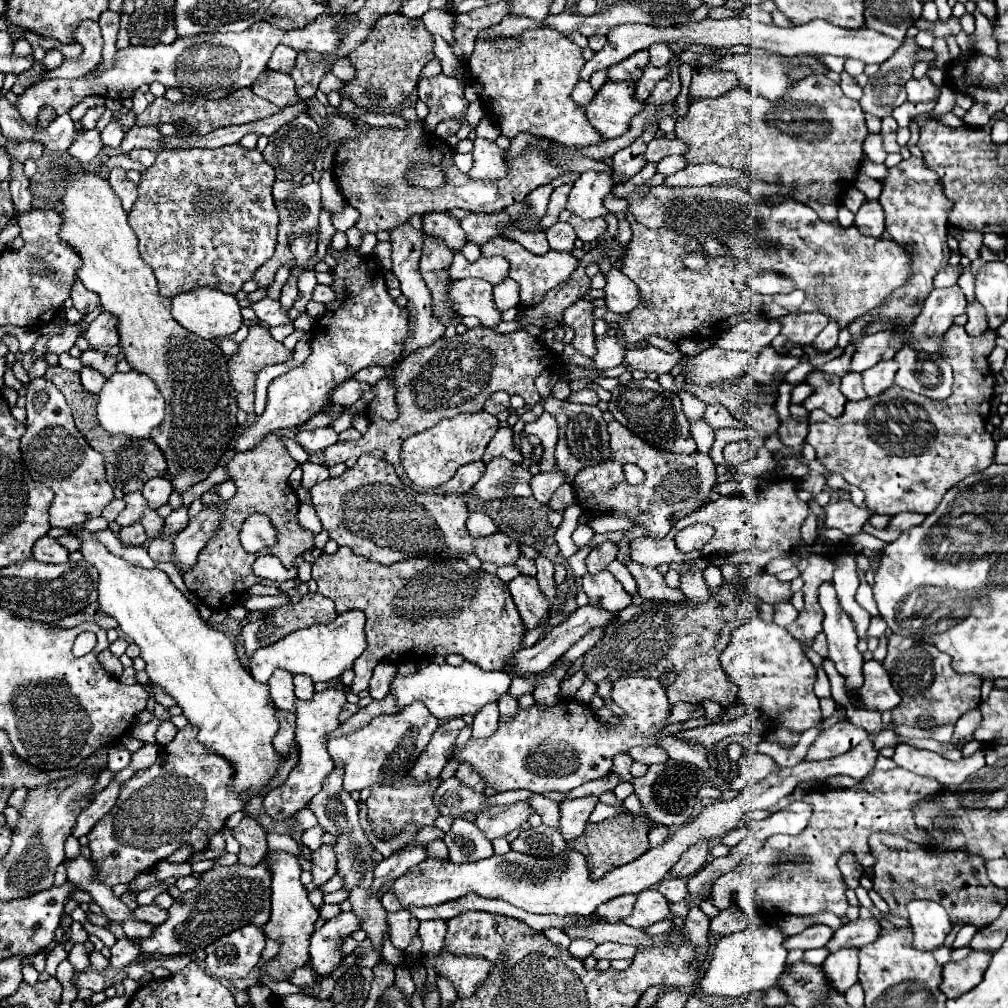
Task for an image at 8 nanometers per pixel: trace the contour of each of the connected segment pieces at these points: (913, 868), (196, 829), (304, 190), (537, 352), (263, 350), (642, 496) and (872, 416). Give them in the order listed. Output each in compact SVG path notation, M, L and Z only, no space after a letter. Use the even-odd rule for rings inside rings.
M874 832L868 838L870 854L876 858L874 868L874 892L890 906L890 914L906 918L908 900L936 900L942 904L952 922L974 924L976 928L984 928L992 920L996 920L1006 906L1006 890L996 888L984 868L984 860L968 860L964 852L950 852L934 856L924 846L914 844L898 834Z
M186 724L170 744L160 748L158 758L150 768L138 770L122 784L116 806L90 830L92 862L98 868L100 880L106 880L110 886L128 884L136 874L154 868L162 858L166 860L184 844L192 846L192 852L202 852L210 838L224 828L228 814L242 810L242 806L244 804L228 792L228 762L222 756L212 756L212 752L196 740L196 726Z
M312 182L312 184L306 184L306 186L298 186L298 188L294 188L294 192L292 192L292 196L290 196L290 200L286 200L284 204L278 204L278 210L280 210L280 224L278 224L278 244L276 244L276 252L274 252L274 256L266 262L266 264L262 264L258 270L256 270L256 274L254 274L254 280L262 286L262 288L266 288L266 286L270 286L272 282L274 282L274 274L276 274L276 270L280 268L280 266L284 266L284 264L288 264L288 266L292 266L292 252L290 252L290 248L288 248L288 234L290 232L296 232L296 234L318 234L319 226L320 226L320 186L316 184L316 182Z
M476 326L464 334L456 334L452 338L440 338L436 340L432 346L426 348L418 348L416 352L408 354L406 358L402 358L400 362L396 362L392 366L392 374L390 374L390 382L396 388L396 404L398 404L398 418L388 422L388 420L370 420L368 432L356 440L356 442L336 442L332 446L328 446L324 450L324 462L322 466L330 468L338 462L346 462L348 458L358 458L360 454L372 454L378 458L384 458L386 462L394 464L398 468L398 476L404 478L406 482L406 474L402 472L402 462L400 462L400 448L402 442L418 432L424 432L432 426L436 426L440 420L444 418L454 418L456 414L464 414L464 412L480 412L484 402L496 392L496 390L506 390L508 394L520 394L528 406L534 406L538 402L538 390L534 386L536 376L550 366L550 360L558 360L553 353L546 350L542 346L538 346L536 336L532 336L526 330L518 330L512 334L496 334L484 326Z
M258 324L250 326L250 334L240 342L240 348L234 356L228 358L230 382L236 390L238 408L246 414L254 414L254 378L268 366L286 362L292 356L282 342L276 342L270 332Z
M620 422L608 424L610 432L610 458L596 466L582 468L574 478L576 500L582 508L598 512L598 514L620 514L632 518L642 526L648 536L664 538L668 530L692 510L698 510L706 504L708 496L716 484L716 464L710 456L694 452L694 454L674 454L668 450L652 448L652 444L638 438L632 430L628 430ZM634 462L646 472L646 480L638 486L626 484L622 476L622 464Z
M954 324L948 330L940 346L940 356L946 358L954 370L954 388L952 396L942 402L916 396L900 386L892 386L892 392L880 394L876 398L846 402L844 414L838 418L828 416L824 410L812 410L808 416L806 442L814 446L816 460L820 460L826 470L836 472L850 484L858 486L866 494L864 504L872 510L872 514L896 516L900 512L932 512L948 488L964 480L964 476L982 472L992 464L996 444L992 434L984 430L984 424L990 414L990 398L996 384L996 376L988 366L988 354L996 346L994 340L994 332L986 332L980 338L970 338L964 326Z

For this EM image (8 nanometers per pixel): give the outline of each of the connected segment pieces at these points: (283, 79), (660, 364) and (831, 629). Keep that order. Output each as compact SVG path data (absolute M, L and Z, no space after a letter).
M274 72L268 78L268 82L252 84L252 90L256 92L256 96L270 100L278 108L286 108L286 106L294 106L298 102L304 102L296 92L296 84L294 84L292 76L282 74L282 72Z
M648 346L646 350L628 350L624 356L624 366L630 370L644 370L644 372L656 372L656 374L668 374L678 360L682 358L680 352L666 354L654 346Z
M832 582L820 586L818 602L824 610L824 634L828 638L828 658L834 662L836 670L846 678L846 688L856 688L862 680L862 654L858 652L858 634L852 618L844 612L838 602Z

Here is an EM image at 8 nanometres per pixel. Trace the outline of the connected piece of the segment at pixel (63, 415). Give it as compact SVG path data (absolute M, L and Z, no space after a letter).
M30 378L26 386L26 412L26 432L20 438L20 452L32 480L46 484L54 492L48 508L50 526L70 530L92 516L100 516L102 508L114 498L112 486L106 480L102 456L76 428L64 394L46 378Z

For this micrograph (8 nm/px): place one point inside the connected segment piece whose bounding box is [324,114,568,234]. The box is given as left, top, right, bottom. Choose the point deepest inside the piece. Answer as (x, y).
(371, 168)

